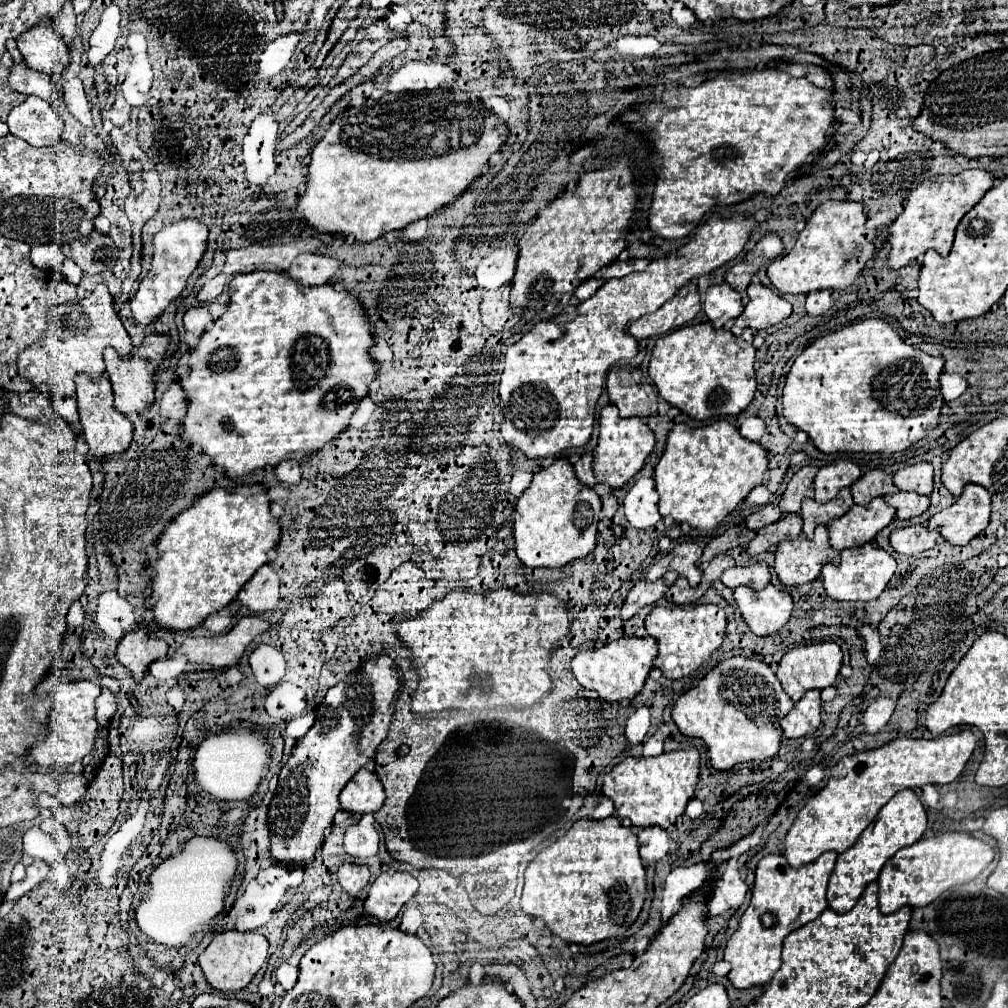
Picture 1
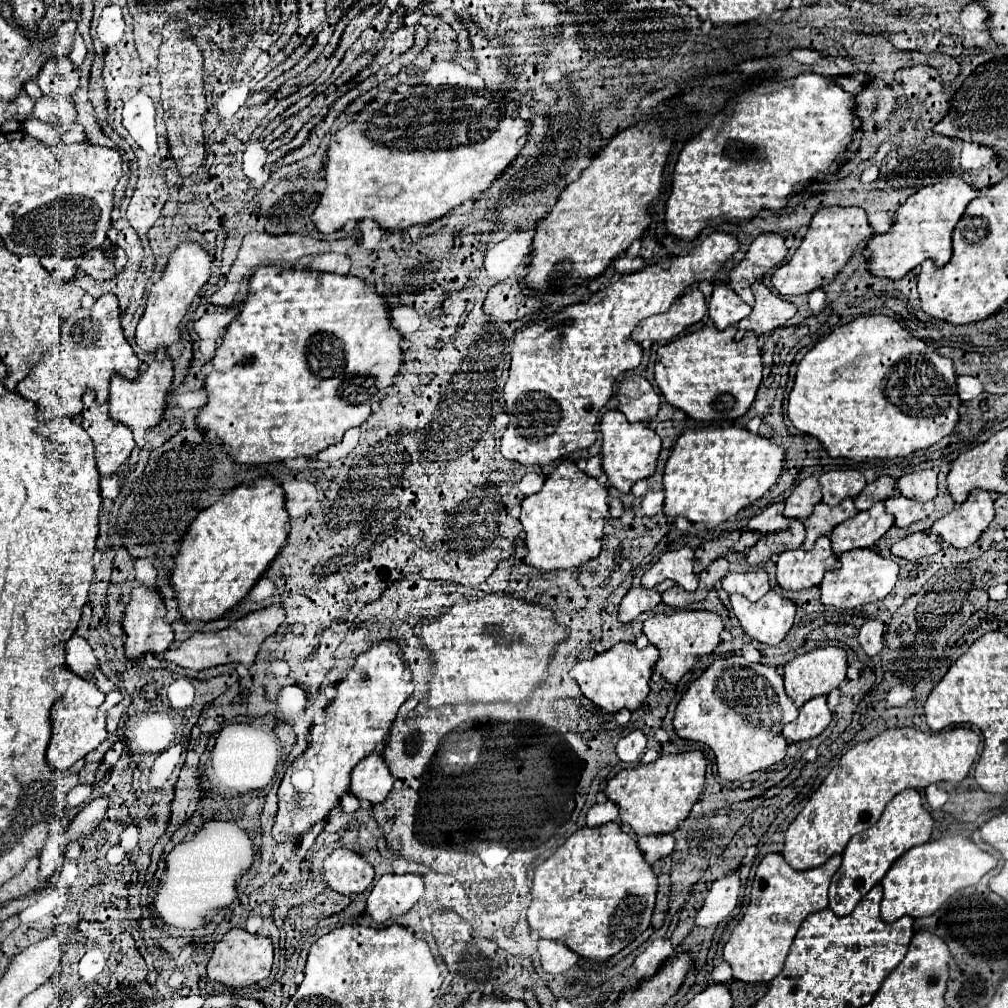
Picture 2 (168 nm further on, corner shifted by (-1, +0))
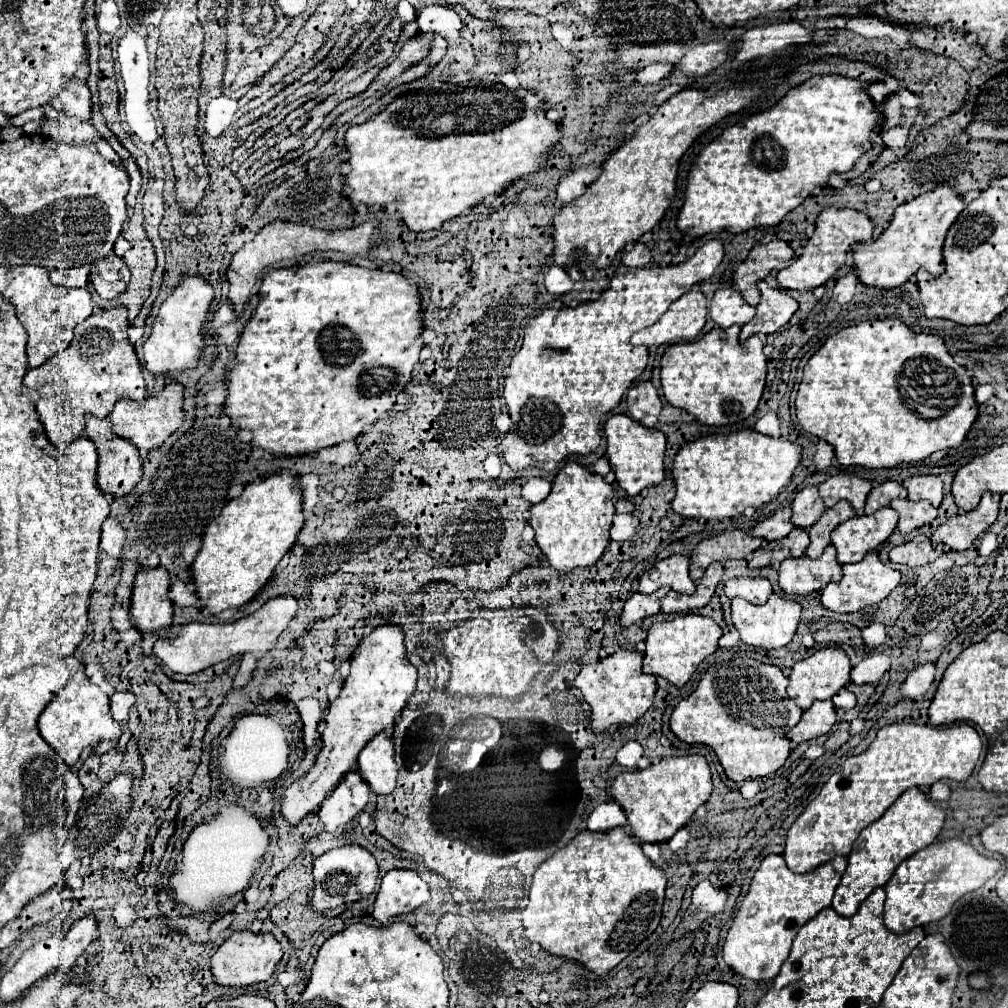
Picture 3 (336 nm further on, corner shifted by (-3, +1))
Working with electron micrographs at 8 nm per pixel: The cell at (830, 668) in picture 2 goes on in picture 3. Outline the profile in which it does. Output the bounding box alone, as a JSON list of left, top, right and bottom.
[788,648,850,710]

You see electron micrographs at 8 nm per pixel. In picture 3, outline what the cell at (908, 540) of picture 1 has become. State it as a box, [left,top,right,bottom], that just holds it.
[890,536,942,566]

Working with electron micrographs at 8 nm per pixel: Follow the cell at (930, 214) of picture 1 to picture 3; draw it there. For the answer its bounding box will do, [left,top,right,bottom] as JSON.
[852,184,966,288]

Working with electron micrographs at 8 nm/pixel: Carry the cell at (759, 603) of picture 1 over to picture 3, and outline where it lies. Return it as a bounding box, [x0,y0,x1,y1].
[732,592,802,648]

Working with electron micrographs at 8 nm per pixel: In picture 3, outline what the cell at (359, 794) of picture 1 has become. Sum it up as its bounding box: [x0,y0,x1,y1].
[358,734,396,796]

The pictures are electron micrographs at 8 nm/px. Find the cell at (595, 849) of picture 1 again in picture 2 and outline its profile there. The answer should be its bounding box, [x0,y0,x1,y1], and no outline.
[528,823,658,963]

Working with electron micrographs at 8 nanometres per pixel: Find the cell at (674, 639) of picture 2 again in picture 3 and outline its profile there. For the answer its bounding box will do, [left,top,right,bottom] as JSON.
[644,614,722,686]

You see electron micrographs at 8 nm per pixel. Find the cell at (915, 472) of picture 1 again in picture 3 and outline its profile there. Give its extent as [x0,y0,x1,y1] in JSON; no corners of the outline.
[902,476,944,506]

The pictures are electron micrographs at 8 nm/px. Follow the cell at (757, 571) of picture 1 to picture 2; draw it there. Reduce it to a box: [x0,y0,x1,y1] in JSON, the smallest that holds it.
[722,569,770,601]

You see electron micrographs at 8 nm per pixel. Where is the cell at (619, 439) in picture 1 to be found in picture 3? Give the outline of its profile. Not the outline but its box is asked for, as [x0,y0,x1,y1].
[604,414,666,496]

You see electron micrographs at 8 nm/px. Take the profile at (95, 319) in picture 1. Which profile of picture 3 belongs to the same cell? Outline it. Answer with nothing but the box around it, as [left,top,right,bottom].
[24,306,146,446]

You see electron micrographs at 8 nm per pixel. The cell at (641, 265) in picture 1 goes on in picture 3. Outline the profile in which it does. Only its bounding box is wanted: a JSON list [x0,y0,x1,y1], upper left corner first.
[622,242,650,268]

